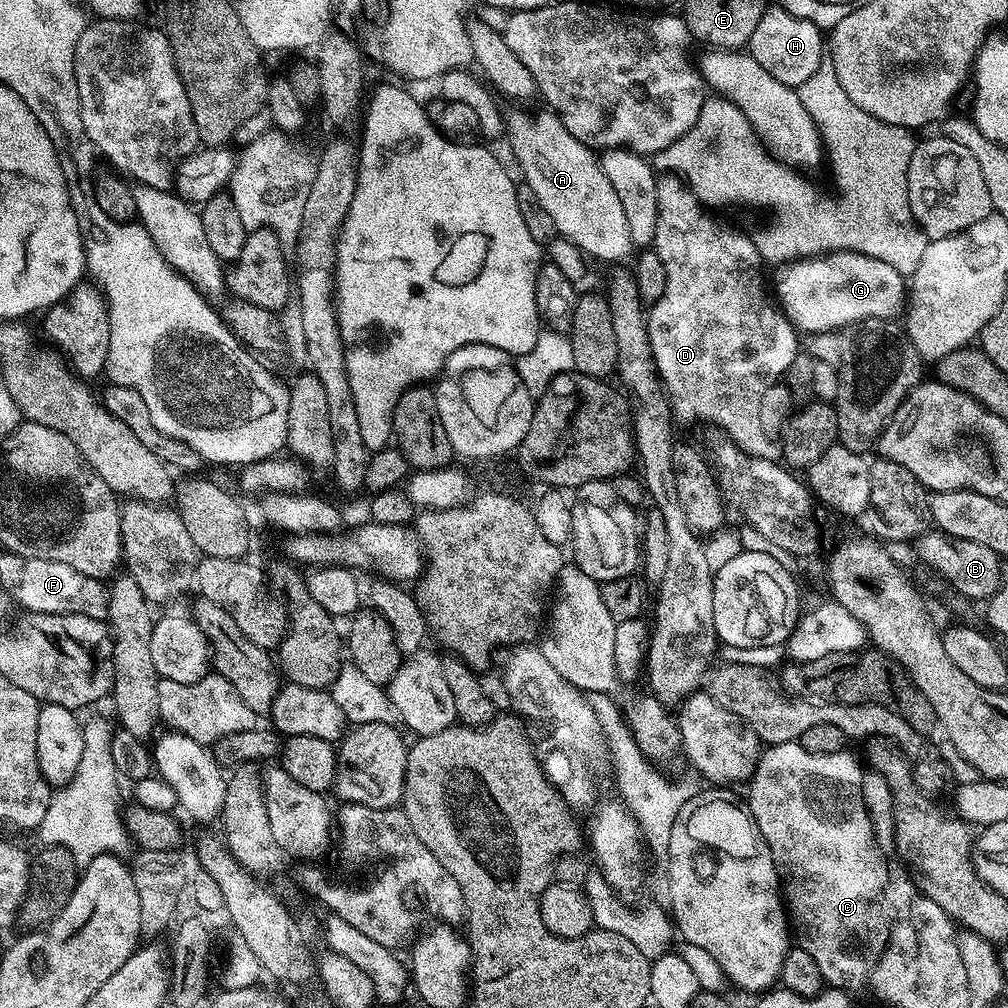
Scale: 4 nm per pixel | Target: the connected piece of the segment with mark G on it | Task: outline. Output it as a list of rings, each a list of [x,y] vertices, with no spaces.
[[[830,252],[822,256],[814,256],[807,260],[796,260],[790,264],[785,264],[779,269],[780,277],[776,280],[776,288],[774,284],[774,296],[778,301],[783,313],[788,317],[788,321],[797,329],[806,332],[828,332],[831,328],[835,330],[843,330],[849,324],[853,324],[856,320],[891,320],[895,321],[905,311],[906,308],[906,278],[902,274],[898,274],[898,270],[894,270],[894,266],[890,266],[887,262],[882,262],[873,256],[866,254],[858,254],[857,252]]]

